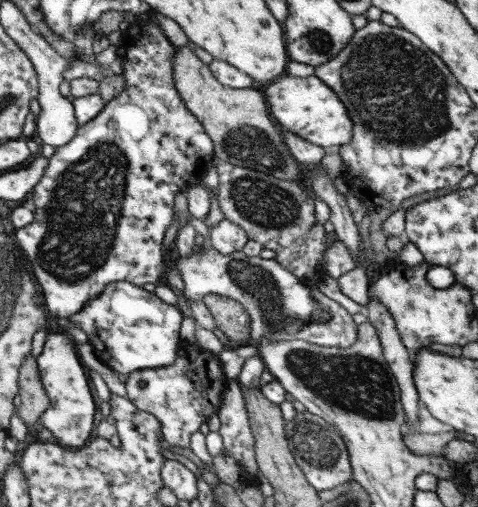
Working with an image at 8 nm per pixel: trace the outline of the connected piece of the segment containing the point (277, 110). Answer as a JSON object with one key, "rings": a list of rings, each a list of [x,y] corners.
{"rings":[[[285,73],[273,79],[262,89],[269,116],[278,128],[291,132],[310,144],[334,149],[348,144],[352,136],[352,121],[337,94],[316,75],[294,77]]]}

